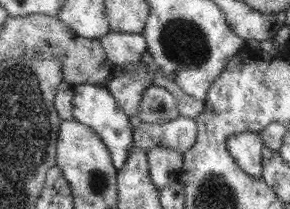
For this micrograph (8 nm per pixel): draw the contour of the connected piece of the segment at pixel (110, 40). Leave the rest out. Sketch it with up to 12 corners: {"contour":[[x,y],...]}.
{"contour":[[111,31],[100,40],[117,67],[149,51],[141,33]]}

